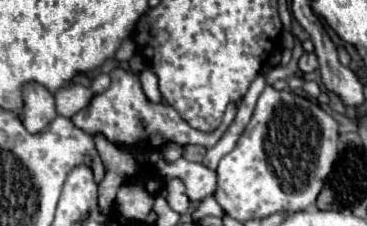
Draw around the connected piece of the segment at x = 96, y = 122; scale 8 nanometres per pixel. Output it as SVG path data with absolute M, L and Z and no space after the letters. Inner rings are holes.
M121 68L111 72L111 86L109 90L105 90L103 94L97 94L91 104L87 108L83 108L79 114L75 114L71 120L75 122L75 126L79 126L81 130L89 132L89 134L105 134L107 138L111 138L111 142L115 144L137 144L137 146L153 146L153 148L161 148L165 142L173 140L181 146L185 144L201 144L205 148L211 148L219 142L219 138L223 136L223 132L227 130L227 126L233 122L235 118L235 104L227 106L223 122L217 130L213 132L199 132L195 128L191 128L169 104L151 104L143 90L141 90L141 82L135 74L125 72Z

